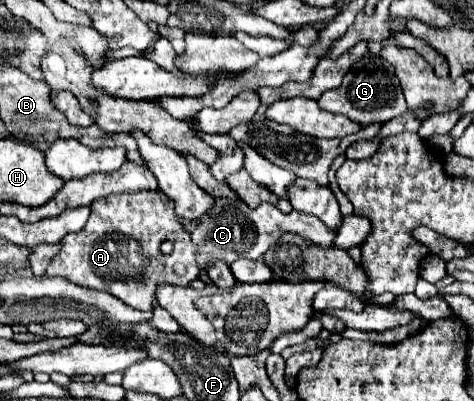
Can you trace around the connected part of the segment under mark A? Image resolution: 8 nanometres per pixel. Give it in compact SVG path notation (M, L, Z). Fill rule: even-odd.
M147 191L147 193L133 193L133 195L109 195L105 199L97 199L91 205L91 215L87 225L79 233L71 233L61 239L61 251L51 259L47 267L47 275L61 275L71 279L77 285L91 287L91 289L103 289L123 303L147 311L155 301L155 289L159 283L173 283L187 287L193 279L199 277L199 267L195 263L195 247L191 243L191 237L187 231L183 231L183 225L179 223L175 215L175 203L167 199L161 191ZM171 241L173 251L169 255L161 253L161 243Z

